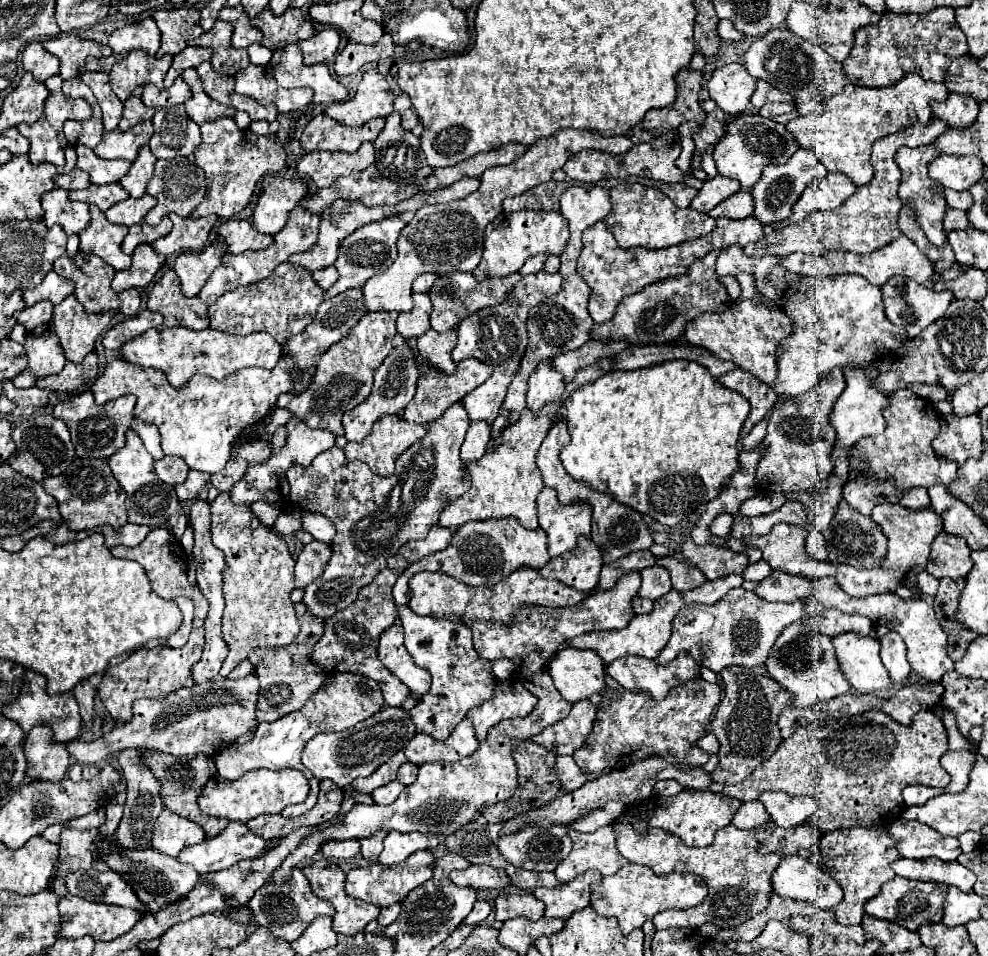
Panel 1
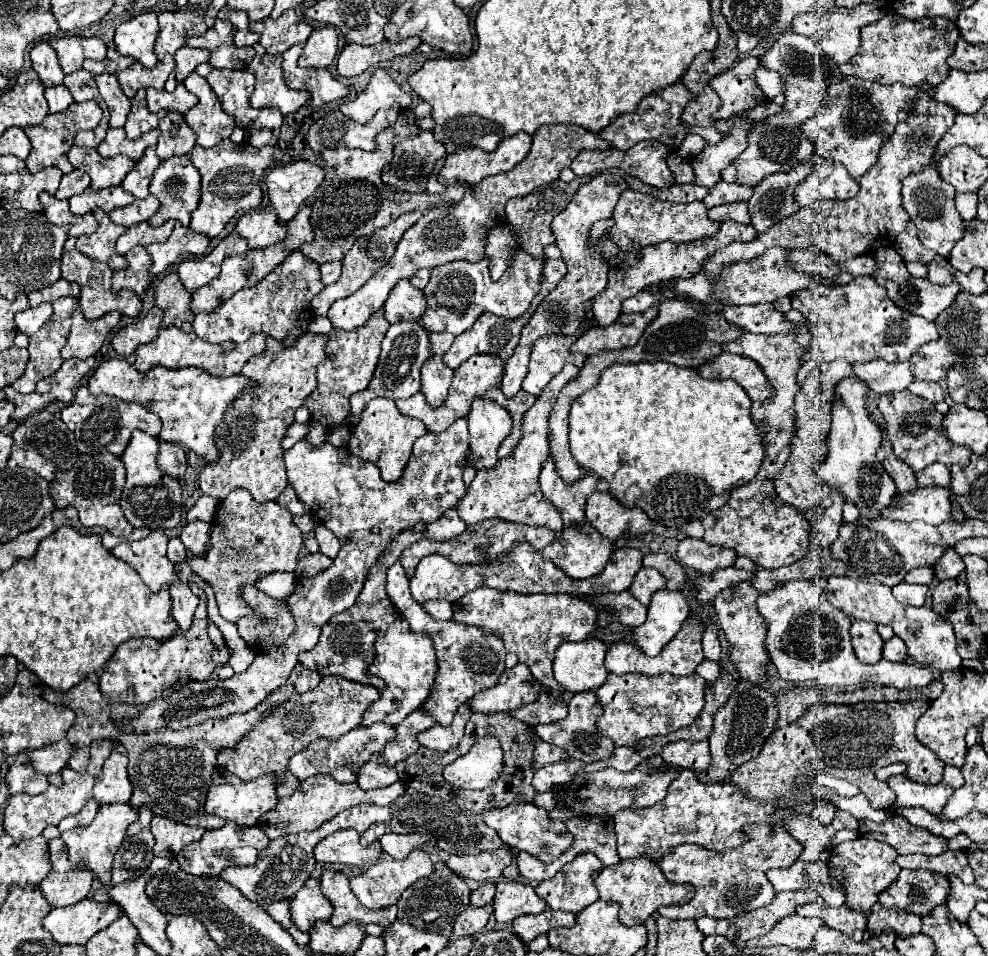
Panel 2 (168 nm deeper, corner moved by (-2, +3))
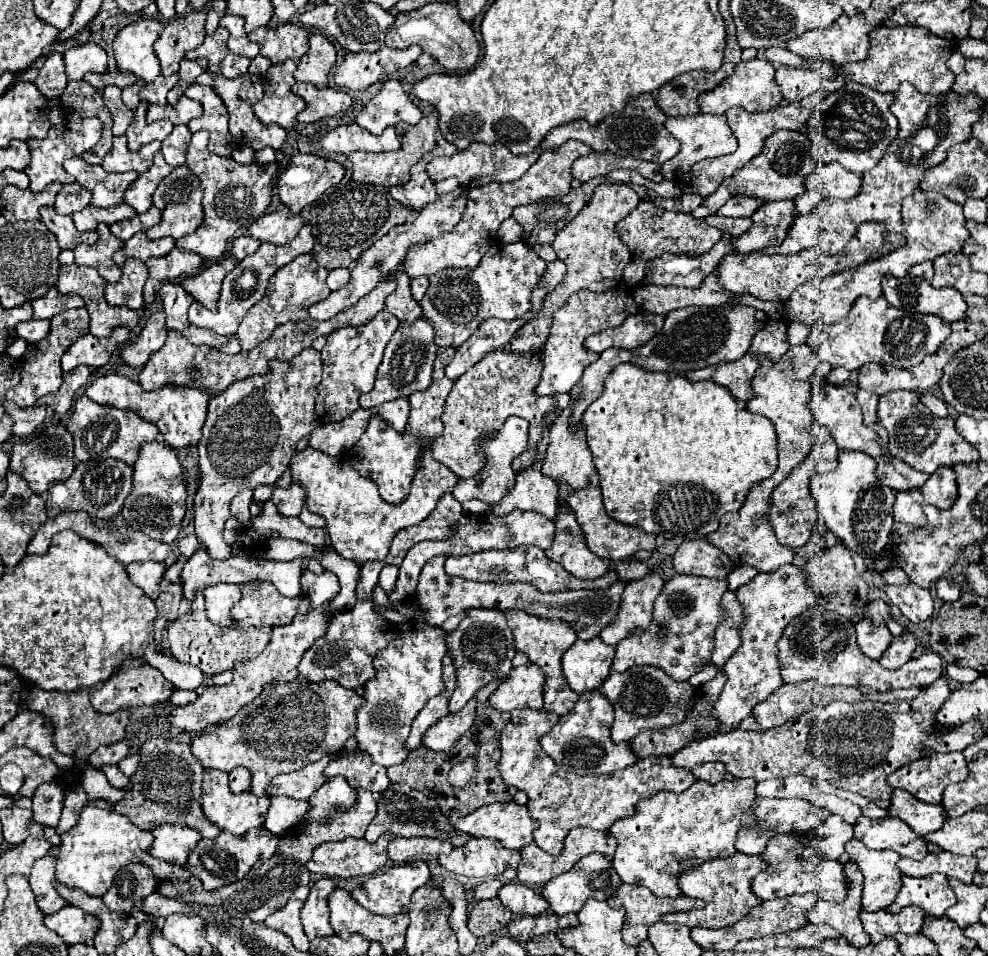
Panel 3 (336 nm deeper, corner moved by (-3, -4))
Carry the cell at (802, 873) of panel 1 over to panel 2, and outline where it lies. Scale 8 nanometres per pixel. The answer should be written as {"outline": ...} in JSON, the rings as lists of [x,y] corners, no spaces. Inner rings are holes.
{"outline":[[[795,860],[789,868],[769,870],[767,878],[773,884],[775,892],[815,888],[829,906],[841,906],[845,902],[845,890],[837,880],[829,876],[829,868],[821,860],[817,862]]]}

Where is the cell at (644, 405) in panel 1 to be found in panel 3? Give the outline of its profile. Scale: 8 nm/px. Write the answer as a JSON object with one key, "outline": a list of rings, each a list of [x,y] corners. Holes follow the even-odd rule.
{"outline":[[[632,363],[614,367],[604,383],[604,393],[584,411],[582,427],[600,475],[608,515],[666,539],[696,539],[716,531],[720,515],[738,511],[750,487],[770,477],[778,465],[774,425],[762,415],[740,409],[726,387],[714,381],[690,383],[678,375],[648,373]]]}

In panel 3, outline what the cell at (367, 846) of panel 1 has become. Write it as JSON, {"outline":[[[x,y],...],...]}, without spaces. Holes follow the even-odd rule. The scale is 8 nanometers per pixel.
{"outline":[[[394,783],[382,793],[382,799],[378,801],[378,815],[372,819],[370,827],[366,829],[364,839],[368,843],[374,843],[384,833],[392,833],[394,837],[432,837],[432,839],[450,841],[454,847],[462,847],[472,839],[468,833],[458,831],[448,821],[448,817],[442,815],[440,807],[430,797],[422,795],[420,791],[410,791],[410,787],[406,785],[394,785]]]}

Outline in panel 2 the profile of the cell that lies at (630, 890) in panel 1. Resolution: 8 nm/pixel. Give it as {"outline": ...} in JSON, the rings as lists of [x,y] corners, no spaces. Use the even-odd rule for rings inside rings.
{"outline":[[[625,860],[615,866],[603,868],[597,878],[595,886],[599,890],[599,898],[607,902],[619,902],[619,920],[623,926],[637,926],[643,924],[649,916],[657,912],[659,906],[667,904],[687,904],[693,898],[695,888],[691,884],[673,884],[665,880],[661,868],[651,860]]]}

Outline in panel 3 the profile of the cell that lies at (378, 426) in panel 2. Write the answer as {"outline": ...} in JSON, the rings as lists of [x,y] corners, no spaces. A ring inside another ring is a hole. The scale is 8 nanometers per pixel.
{"outline":[[[374,415],[370,419],[364,435],[350,449],[348,461],[364,477],[378,483],[380,497],[386,503],[400,503],[410,491],[410,483],[412,483],[412,477],[418,467],[418,455],[420,455],[420,439],[418,437],[402,435],[402,433],[394,431],[380,415]]]}

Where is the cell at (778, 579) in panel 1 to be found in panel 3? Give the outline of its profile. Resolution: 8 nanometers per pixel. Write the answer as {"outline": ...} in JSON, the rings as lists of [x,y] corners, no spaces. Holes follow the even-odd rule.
{"outline":[[[820,605],[806,609],[792,623],[788,623],[782,639],[778,641],[778,651],[780,651],[778,661],[784,683],[800,683],[816,679],[824,687],[846,685],[870,691],[892,691],[892,689],[912,689],[912,687],[926,689],[934,681],[938,681],[944,673],[942,659],[936,653],[924,653],[922,657],[910,659],[900,669],[894,671],[880,667],[878,661],[866,659],[860,653],[852,621],[834,611],[826,611]]]}

